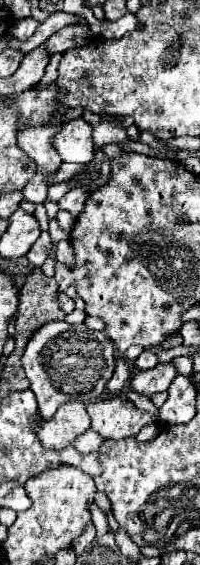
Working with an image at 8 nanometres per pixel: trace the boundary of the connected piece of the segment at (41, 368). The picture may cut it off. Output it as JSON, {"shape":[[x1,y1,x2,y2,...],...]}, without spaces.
{"shape":[[54,321,40,327,34,337,30,337,26,351,22,355,22,367,30,381,30,389,38,399,38,411,42,419,50,419,56,409,68,401,92,403,96,401,110,381,116,361,114,343,102,333,92,331,84,323,68,325,66,321]]}

